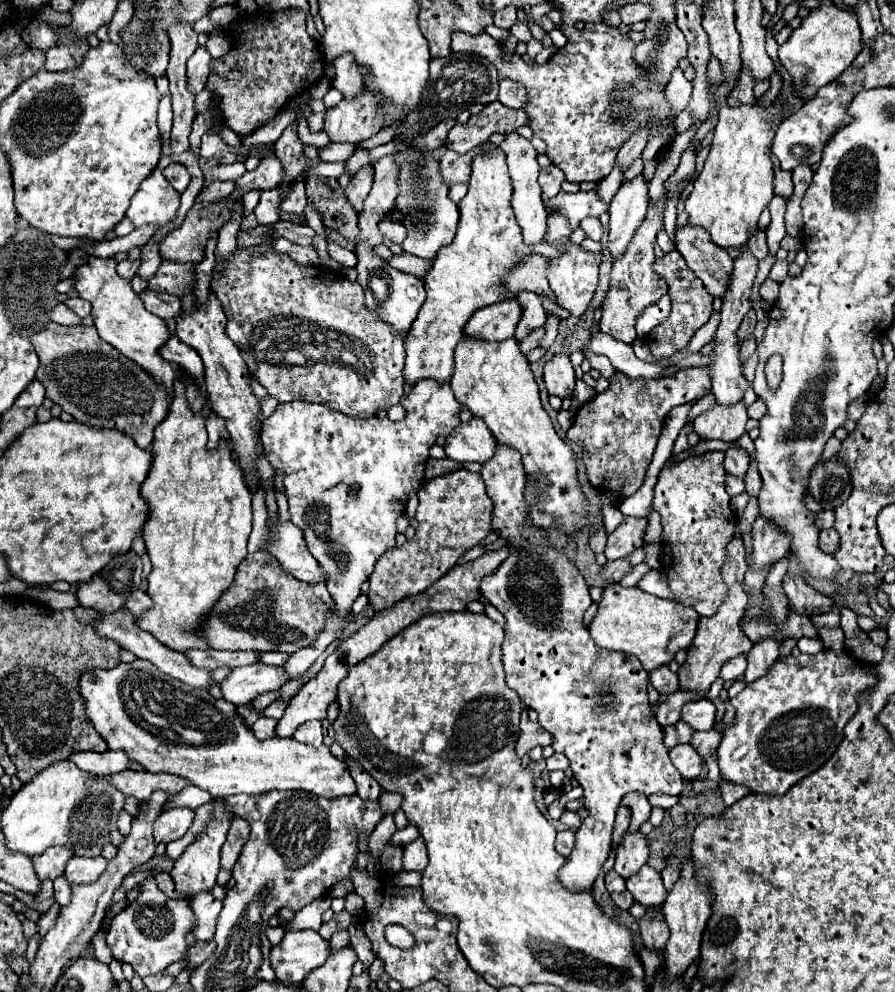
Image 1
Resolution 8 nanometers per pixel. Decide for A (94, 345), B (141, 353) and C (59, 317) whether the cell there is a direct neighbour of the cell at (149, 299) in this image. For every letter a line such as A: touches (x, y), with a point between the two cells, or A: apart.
A: apart
B: touches (149, 310)
C: apart

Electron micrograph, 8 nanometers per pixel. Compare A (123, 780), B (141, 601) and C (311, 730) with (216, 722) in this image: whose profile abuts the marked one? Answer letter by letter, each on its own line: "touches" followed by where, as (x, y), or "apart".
A: touches (171, 773)
B: touches (130, 614)
C: touches (306, 743)

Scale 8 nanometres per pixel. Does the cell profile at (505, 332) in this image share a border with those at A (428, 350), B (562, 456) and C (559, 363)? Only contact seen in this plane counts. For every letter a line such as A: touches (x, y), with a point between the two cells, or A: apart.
A: touches (481, 308)
B: touches (488, 340)
C: apart

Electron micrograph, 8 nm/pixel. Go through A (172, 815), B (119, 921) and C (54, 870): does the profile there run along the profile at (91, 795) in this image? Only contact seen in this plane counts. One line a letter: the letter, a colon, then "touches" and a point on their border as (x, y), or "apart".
A: apart
B: apart
C: touches (55, 845)

